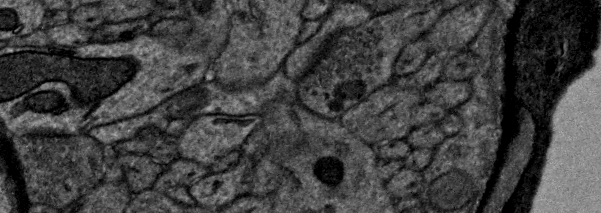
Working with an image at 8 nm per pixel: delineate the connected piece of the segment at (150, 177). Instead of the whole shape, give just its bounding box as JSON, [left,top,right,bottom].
[118,154,166,195]

